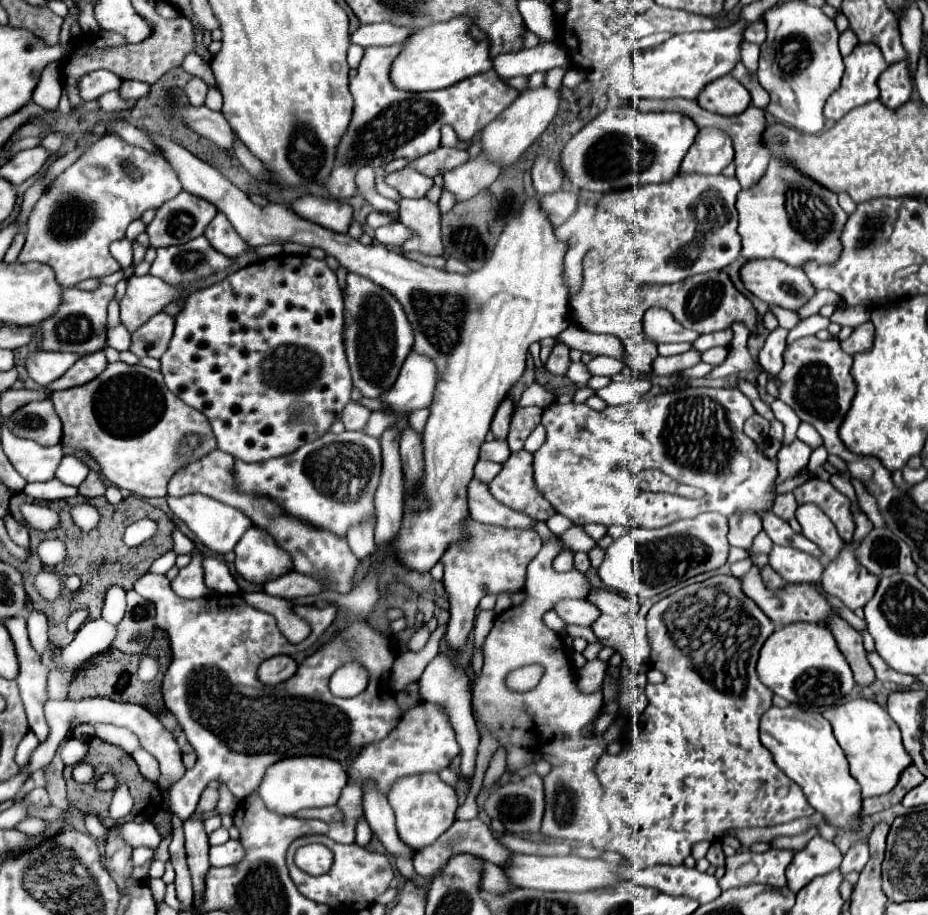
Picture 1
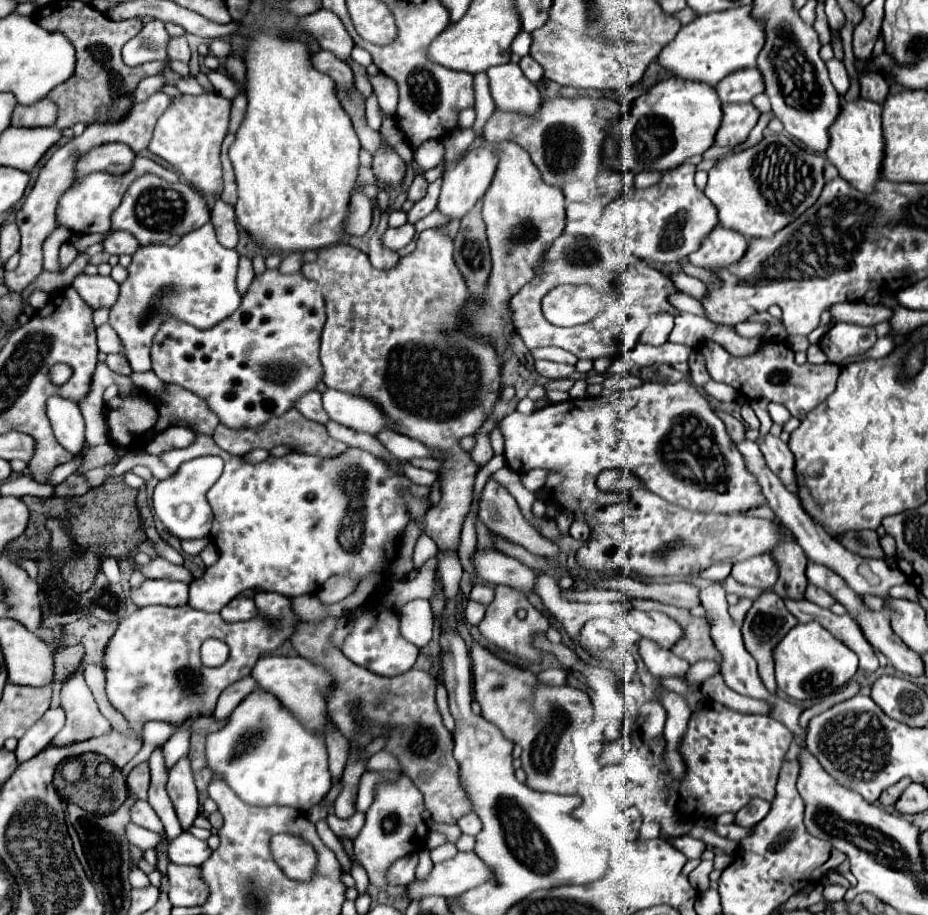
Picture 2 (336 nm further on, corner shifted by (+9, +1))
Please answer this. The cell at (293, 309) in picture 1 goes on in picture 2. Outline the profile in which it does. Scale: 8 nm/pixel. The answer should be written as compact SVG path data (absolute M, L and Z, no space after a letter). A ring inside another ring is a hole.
M265 269L261 275L257 275L251 283L251 287L247 289L247 293L241 299L241 305L237 307L237 311L233 315L229 315L227 319L223 319L221 323L217 323L211 329L197 329L191 327L187 323L169 319L163 323L163 327L159 329L159 333L155 335L153 341L153 349L151 349L151 361L153 361L153 373L163 381L163 383L175 383L191 393L195 393L197 397L205 399L209 409L219 417L219 423L227 425L229 429L249 429L249 427L259 427L263 423L267 423L271 417L279 417L283 413L287 413L289 409L295 407L295 403L309 391L313 391L321 381L323 381L323 367L319 361L319 341L321 341L321 331L325 325L325 297L323 297L323 289L319 287L319 283L303 277L303 273L293 273L293 275L283 275L279 269Z

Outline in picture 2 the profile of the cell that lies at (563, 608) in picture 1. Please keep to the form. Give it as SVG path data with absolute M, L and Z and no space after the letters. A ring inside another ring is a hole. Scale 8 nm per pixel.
M475 551L475 569L479 579L493 583L493 585L507 585L519 593L535 593L535 581L537 575L523 563L519 563L515 557L505 557L501 551Z

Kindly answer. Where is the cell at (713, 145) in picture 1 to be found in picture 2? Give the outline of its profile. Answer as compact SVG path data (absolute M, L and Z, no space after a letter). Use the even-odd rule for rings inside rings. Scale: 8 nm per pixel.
M751 103L723 105L723 119L715 135L715 145L717 147L735 147L743 143L749 131L755 127L757 119L759 119L759 111L753 109Z

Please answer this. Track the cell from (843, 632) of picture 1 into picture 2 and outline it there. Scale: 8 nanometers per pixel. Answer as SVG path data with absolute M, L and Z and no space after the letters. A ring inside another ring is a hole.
M785 529L785 533L787 533L787 541L779 545L779 549L771 551L775 561L779 561L779 581L775 583L773 591L783 599L797 601L797 599L805 599L807 555L795 543L795 537L791 535L791 531Z

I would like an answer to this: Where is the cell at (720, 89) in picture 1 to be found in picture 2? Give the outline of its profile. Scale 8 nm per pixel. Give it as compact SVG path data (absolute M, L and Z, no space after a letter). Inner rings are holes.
M755 67L741 69L735 73L729 73L723 81L719 81L715 91L723 105L725 103L749 103L751 97L763 93L763 81Z

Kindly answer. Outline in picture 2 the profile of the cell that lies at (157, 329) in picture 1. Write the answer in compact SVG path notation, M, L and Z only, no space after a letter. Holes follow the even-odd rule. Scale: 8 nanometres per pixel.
M107 355L107 365L119 373L119 375L129 375L131 373L131 367L129 367L129 361L123 357L123 355Z

